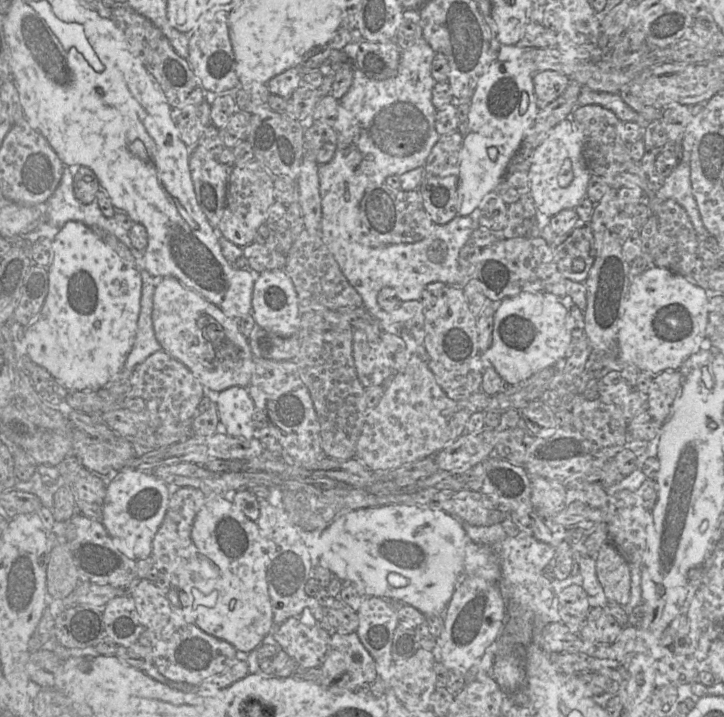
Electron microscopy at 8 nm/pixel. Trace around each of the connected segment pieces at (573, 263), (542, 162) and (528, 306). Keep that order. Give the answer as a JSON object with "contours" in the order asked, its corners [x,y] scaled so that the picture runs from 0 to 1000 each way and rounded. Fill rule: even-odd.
{"contours":[[[[798,305],[782,325],[771,326],[760,339],[772,378],[782,389],[805,395],[823,358],[815,310]]],[[[787,165],[779,166],[762,179],[735,218],[731,271],[742,294],[762,303],[778,291],[793,291],[809,275],[815,247],[800,185]]],[[[721,407],[686,423],[682,437],[680,480],[671,491],[671,506],[678,509],[703,536],[720,533],[746,516],[776,506],[790,476],[791,444],[775,416],[757,407]]]]}

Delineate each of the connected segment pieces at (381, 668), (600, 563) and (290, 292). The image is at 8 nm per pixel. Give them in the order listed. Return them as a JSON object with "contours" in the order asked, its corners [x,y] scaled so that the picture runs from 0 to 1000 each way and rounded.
{"contours":[[[[510,831],[499,842],[494,858],[494,874],[492,883],[501,901],[515,916],[519,926],[522,946],[530,954],[530,967],[535,957],[540,958],[540,900],[546,876],[551,868],[547,847],[530,834]]],[[[836,756],[822,782],[836,838],[865,845],[870,834],[870,791],[865,780],[845,757]]],[[[392,375],[352,382],[348,439],[356,455],[388,470],[407,466],[414,453],[414,423],[406,396]]]]}

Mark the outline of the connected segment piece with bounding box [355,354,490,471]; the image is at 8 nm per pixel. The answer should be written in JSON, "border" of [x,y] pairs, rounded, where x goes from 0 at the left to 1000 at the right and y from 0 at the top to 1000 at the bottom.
{"border":[[[569,494],[562,509],[544,519],[543,530],[530,544],[525,561],[506,573],[501,596],[492,619],[490,639],[515,657],[540,657],[558,647],[588,636],[599,636],[642,604],[642,593],[656,575],[674,572],[677,552],[662,545],[641,558],[620,555],[605,537],[591,508],[576,494]]]}

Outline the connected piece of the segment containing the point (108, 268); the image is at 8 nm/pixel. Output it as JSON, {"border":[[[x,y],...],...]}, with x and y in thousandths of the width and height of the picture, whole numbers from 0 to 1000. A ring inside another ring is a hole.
{"border":[[[109,308],[87,314],[72,336],[72,350],[65,413],[47,446],[35,455],[37,492],[94,545],[133,545],[170,516],[184,483],[195,384]]]}

